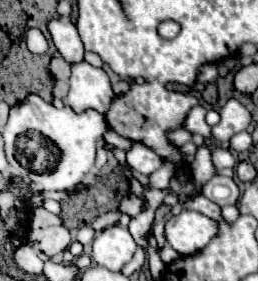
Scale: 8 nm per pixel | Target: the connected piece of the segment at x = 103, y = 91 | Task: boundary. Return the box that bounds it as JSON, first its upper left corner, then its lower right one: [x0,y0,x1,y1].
[67,61,115,113]

